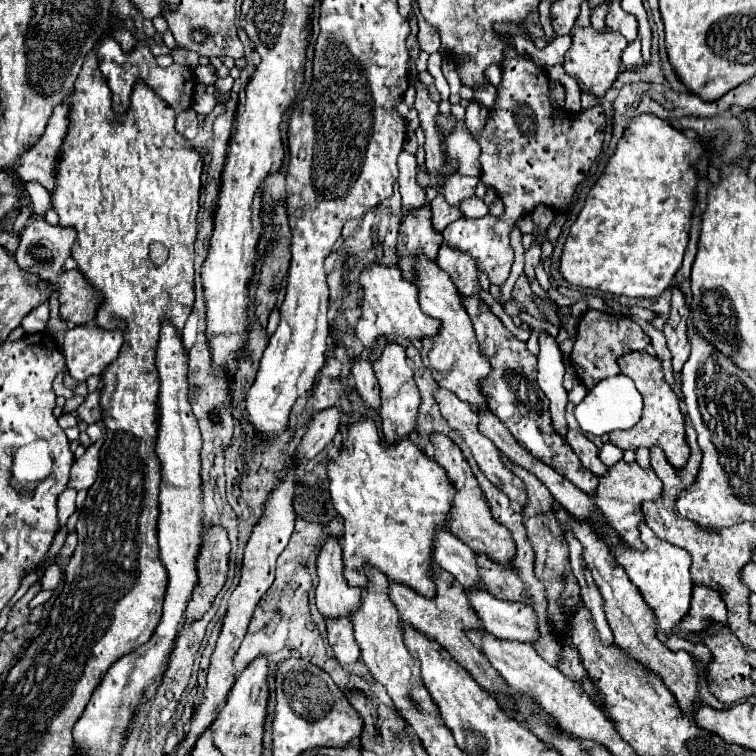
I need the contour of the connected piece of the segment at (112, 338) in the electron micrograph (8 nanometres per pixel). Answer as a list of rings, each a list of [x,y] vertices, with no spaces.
[[[95,324],[67,330],[63,340],[63,356],[69,376],[79,382],[87,380],[89,376],[99,376],[119,356],[121,344],[121,330],[107,332]]]

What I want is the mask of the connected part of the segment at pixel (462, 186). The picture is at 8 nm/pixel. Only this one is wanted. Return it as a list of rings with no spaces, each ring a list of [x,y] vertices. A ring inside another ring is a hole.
[[[451,174],[451,176],[445,180],[441,194],[445,196],[445,200],[447,200],[449,204],[457,204],[457,202],[461,202],[461,200],[465,200],[465,198],[475,196],[477,182],[479,182],[479,178],[475,178],[475,176]]]

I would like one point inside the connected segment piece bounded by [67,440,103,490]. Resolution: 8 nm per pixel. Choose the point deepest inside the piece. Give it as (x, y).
(84, 470)

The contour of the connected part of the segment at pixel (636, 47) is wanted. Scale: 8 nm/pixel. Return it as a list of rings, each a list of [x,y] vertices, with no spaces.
[[[637,38],[635,42],[631,42],[623,54],[621,54],[621,62],[623,62],[623,68],[625,70],[633,70],[633,68],[639,68],[643,64],[643,58],[641,58],[641,40]]]

